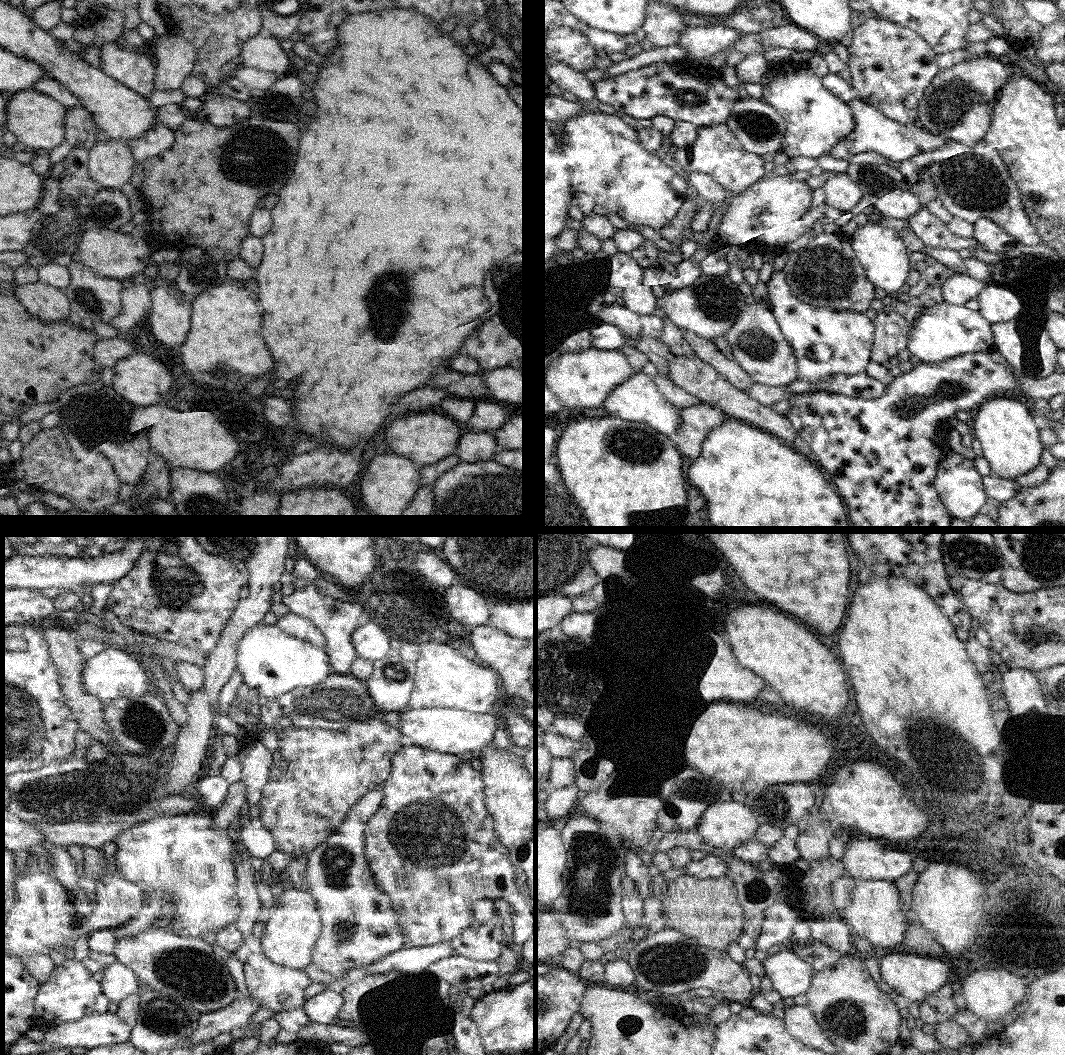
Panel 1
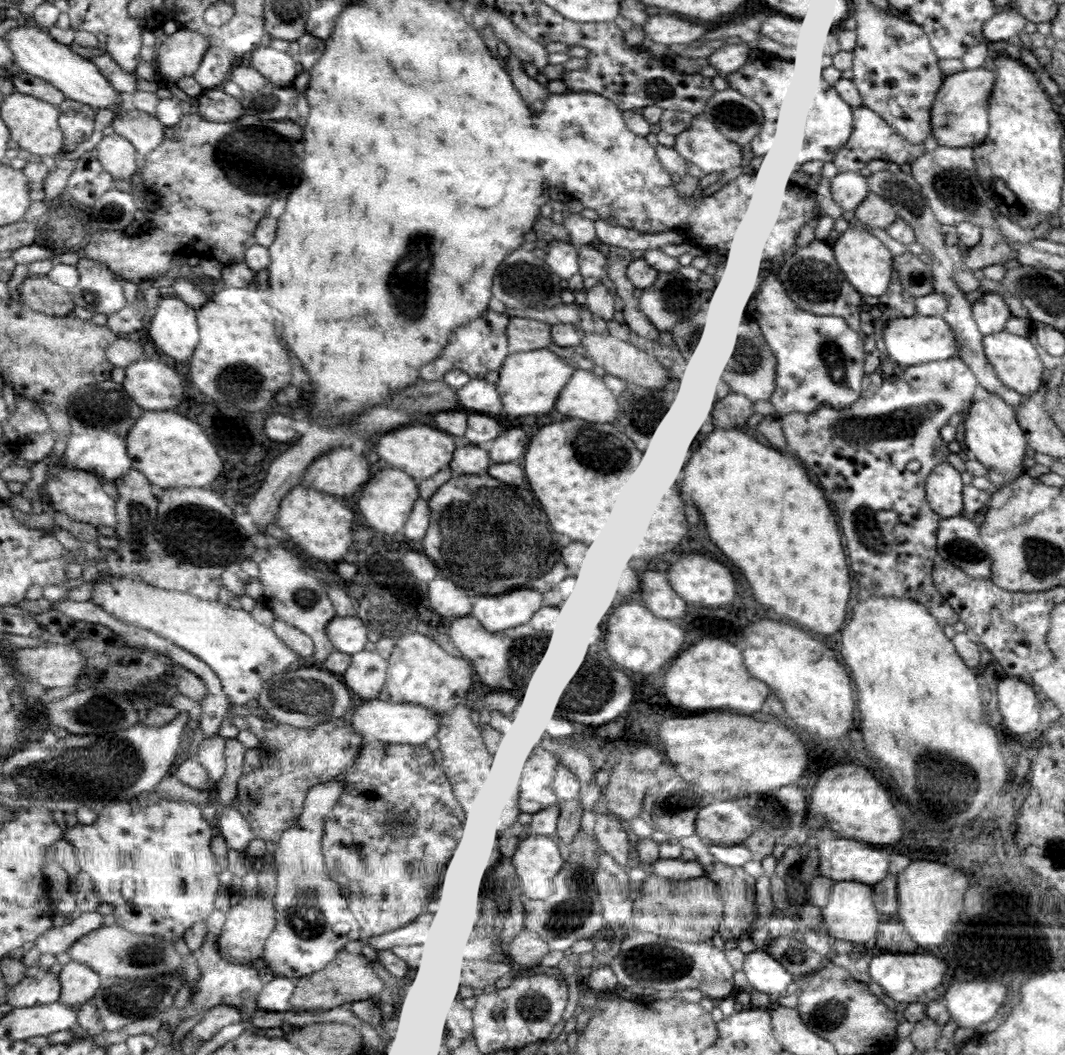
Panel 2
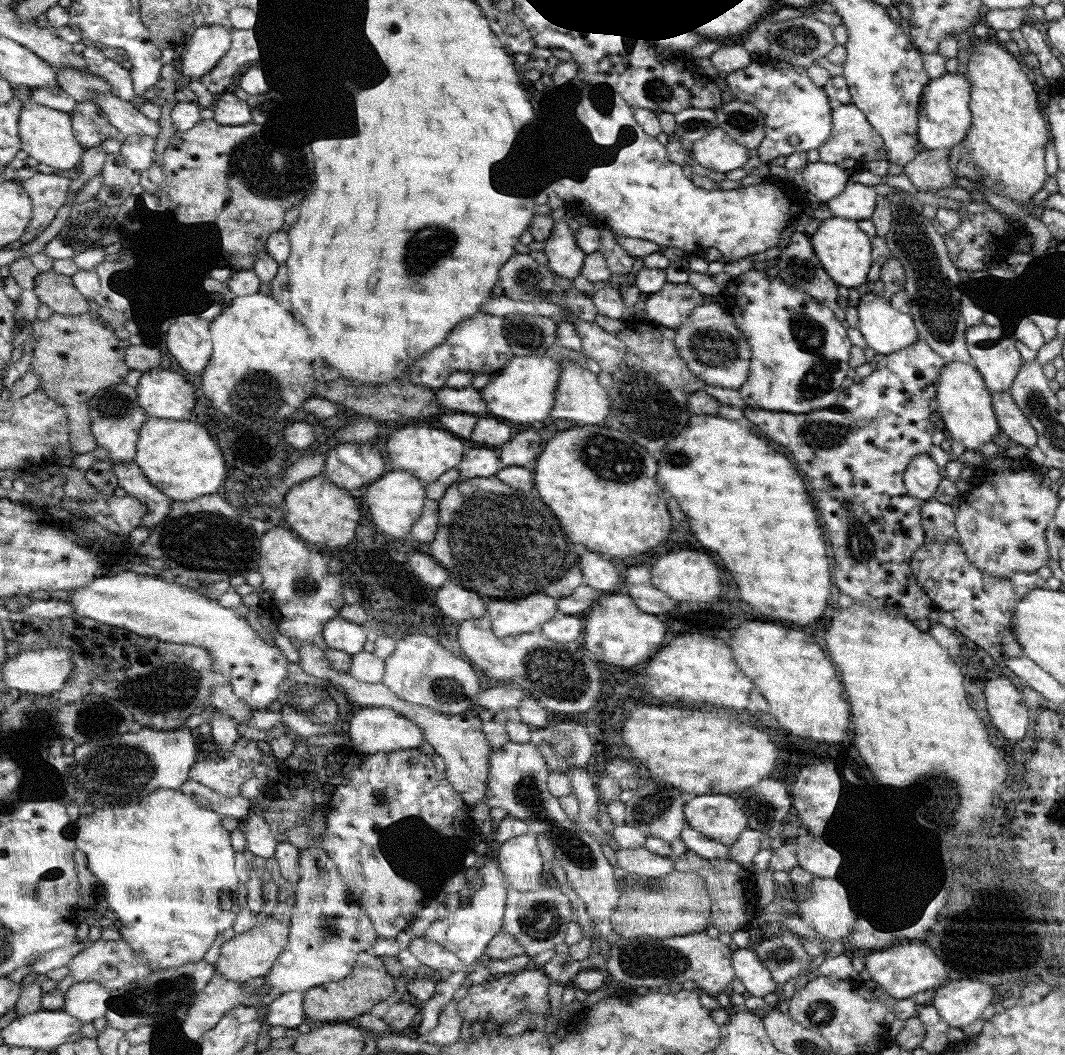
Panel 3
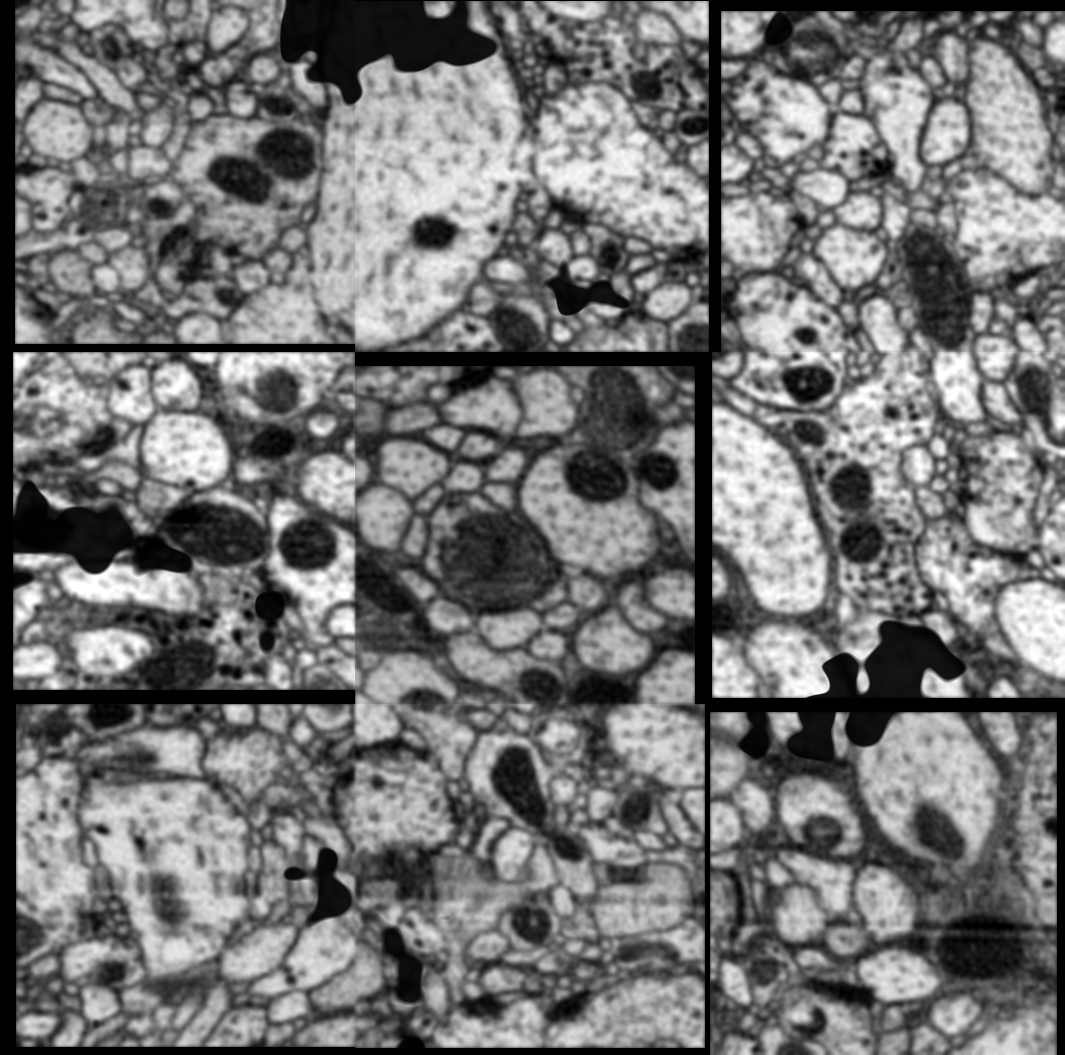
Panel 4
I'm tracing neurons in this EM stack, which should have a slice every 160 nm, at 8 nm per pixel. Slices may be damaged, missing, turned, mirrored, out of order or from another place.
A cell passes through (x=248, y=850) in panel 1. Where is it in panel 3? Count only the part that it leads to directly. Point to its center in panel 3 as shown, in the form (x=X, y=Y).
(x=261, y=841)

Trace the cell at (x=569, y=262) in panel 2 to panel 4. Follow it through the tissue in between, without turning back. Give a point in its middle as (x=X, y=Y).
(x=554, y=246)

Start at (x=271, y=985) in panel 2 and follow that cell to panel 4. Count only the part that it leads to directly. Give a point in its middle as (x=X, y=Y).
(x=290, y=1009)

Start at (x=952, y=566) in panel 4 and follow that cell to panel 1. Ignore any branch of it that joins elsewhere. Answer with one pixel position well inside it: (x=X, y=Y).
(x=1029, y=631)

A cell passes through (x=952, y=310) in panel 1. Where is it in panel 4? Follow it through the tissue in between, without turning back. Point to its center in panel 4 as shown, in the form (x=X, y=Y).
(x=877, y=315)

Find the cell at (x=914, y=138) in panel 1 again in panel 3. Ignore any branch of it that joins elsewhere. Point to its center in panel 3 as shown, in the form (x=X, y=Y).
(x=853, y=138)

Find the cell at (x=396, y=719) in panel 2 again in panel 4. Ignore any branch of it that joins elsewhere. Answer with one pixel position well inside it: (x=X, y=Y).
(x=366, y=721)

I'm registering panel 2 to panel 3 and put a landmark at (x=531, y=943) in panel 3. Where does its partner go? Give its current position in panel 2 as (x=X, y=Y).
(x=542, y=948)

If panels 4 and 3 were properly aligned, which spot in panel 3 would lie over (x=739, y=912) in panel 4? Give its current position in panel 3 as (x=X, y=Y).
(x=748, y=904)

